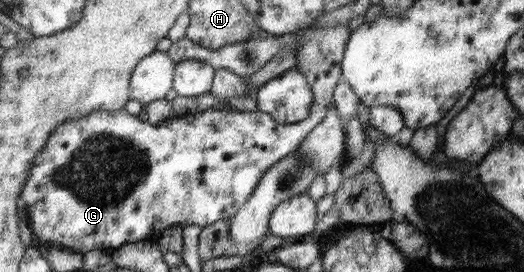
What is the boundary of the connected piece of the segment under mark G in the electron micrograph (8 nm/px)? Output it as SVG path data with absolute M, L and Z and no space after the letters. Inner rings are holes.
M341 24L337 26L321 26L321 28L309 27L300 30L299 34L297 34L297 37L301 40L299 40L299 44L297 44L297 63L295 68L305 75L314 93L313 110L310 112L310 115L307 116L306 120L299 123L287 124L278 122L270 113L263 113L259 110L242 111L237 109L225 110L225 108L223 108L223 110L208 108L201 112L189 112L189 115L184 115L185 119L183 119L183 115L181 119L179 119L179 116L173 117L173 119L169 119L169 129L167 129L167 123L161 123L161 125L153 125L153 127L151 127L151 123L145 123L145 120L135 119L135 116L127 112L125 108L121 109L121 111L113 112L93 111L93 113L89 113L85 115L85 117L59 123L59 126L54 130L45 147L39 151L38 157L35 157L35 165L31 167L26 185L23 185L23 202L27 207L28 222L29 226L33 228L34 239L37 243L53 243L53 246L59 249L67 249L71 252L84 254L93 251L93 249L110 251L111 249L117 249L129 243L143 241L143 239L147 239L147 237L153 235L153 233L159 234L159 231L167 230L167 227L198 225L201 226L201 228L205 228L222 220L229 222L231 218L235 217L235 215L245 207L246 202L253 196L255 188L258 187L259 182L262 180L262 177L266 175L267 171L269 171L270 167L297 150L307 135L326 119L327 110L329 110L329 106L332 105L335 86L341 81L341 62L345 45L347 45L346 41L351 32L348 24Z

